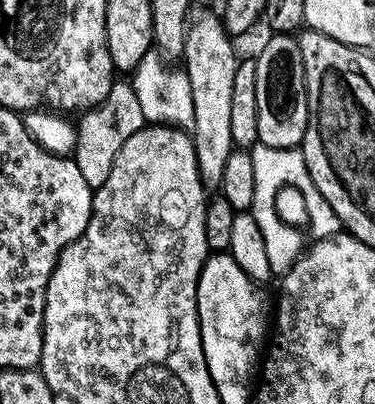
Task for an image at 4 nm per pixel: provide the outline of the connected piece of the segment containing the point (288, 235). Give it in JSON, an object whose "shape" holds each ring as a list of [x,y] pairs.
{"shape":[[[254,145],[250,149],[253,160],[253,172],[257,176],[257,188],[253,192],[253,204],[250,213],[254,214],[257,225],[261,228],[262,239],[265,240],[265,249],[268,252],[271,273],[275,276],[287,274],[293,268],[295,261],[303,253],[304,243],[299,243],[303,238],[303,230],[297,226],[290,226],[288,222],[283,222],[275,207],[277,194],[281,188],[292,186],[301,192],[301,200],[305,200],[307,209],[307,222],[319,232],[331,232],[336,229],[337,219],[334,212],[329,208],[329,204],[317,192],[317,184],[309,176],[309,168],[303,159],[302,149],[282,150],[281,148],[269,148],[268,146]]]}

